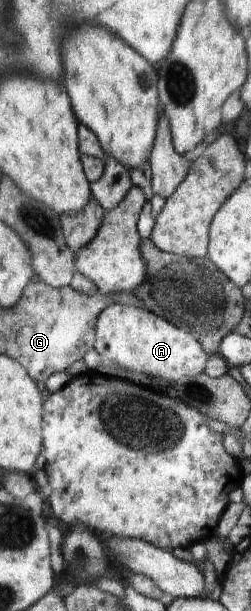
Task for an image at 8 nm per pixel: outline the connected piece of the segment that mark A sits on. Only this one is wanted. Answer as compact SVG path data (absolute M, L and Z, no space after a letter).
M121 302L103 309L97 317L96 352L107 363L144 373L158 382L177 382L181 377L205 373L209 355L191 333L170 324L163 316Z

